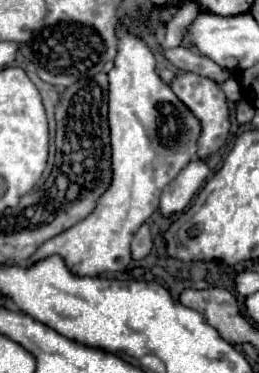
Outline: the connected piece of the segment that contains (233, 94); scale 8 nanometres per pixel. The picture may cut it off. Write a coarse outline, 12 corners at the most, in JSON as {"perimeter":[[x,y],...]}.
{"perimeter":[[229,77],[221,83],[229,101],[243,97],[239,81]]}

